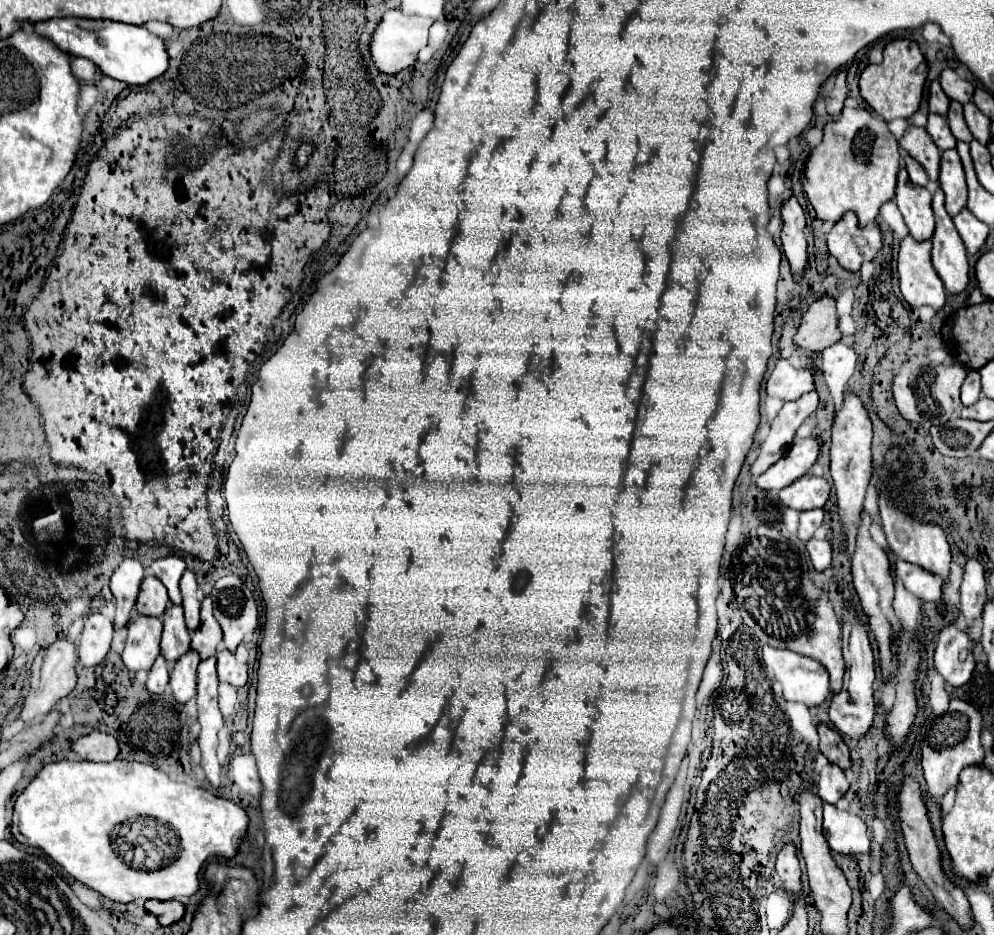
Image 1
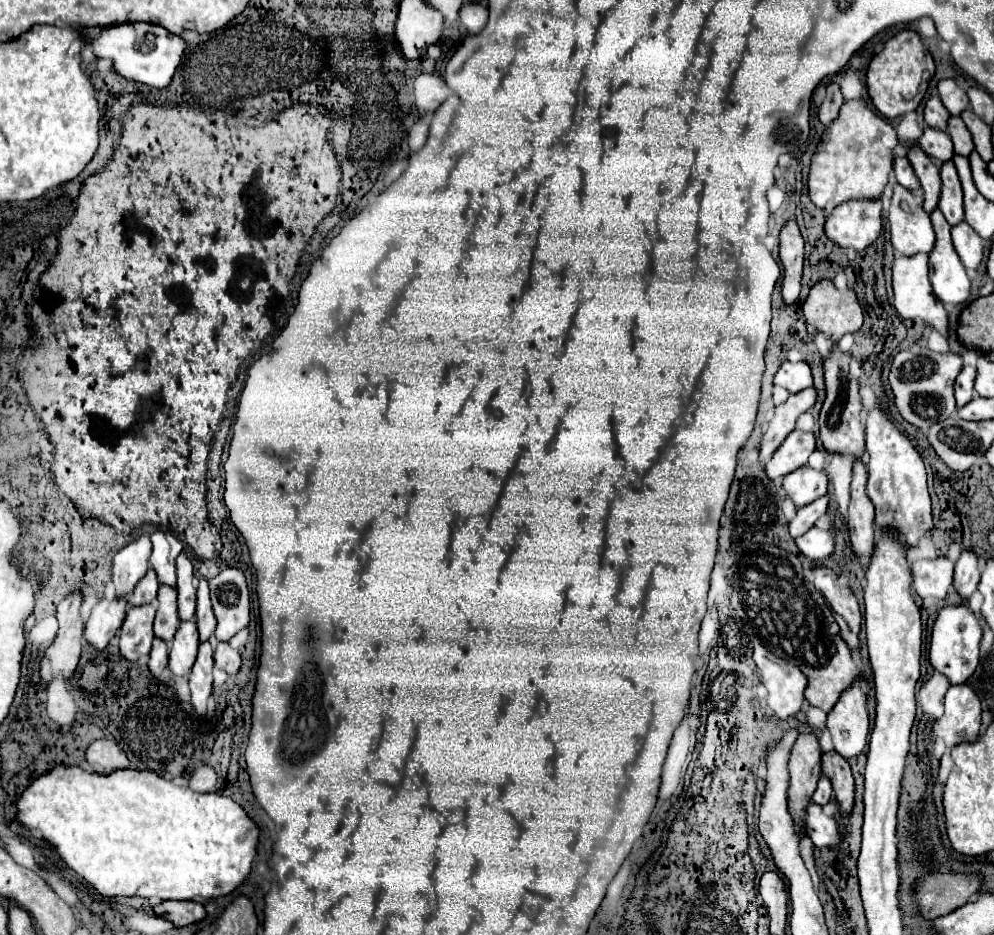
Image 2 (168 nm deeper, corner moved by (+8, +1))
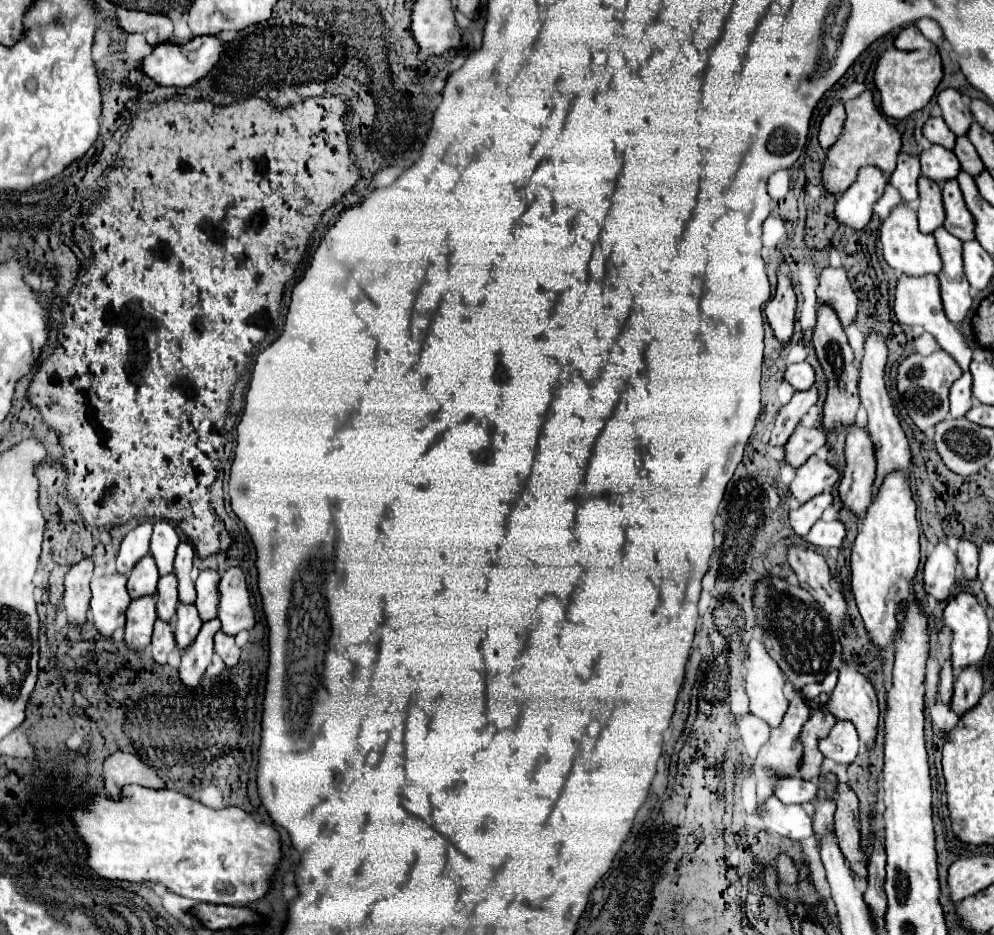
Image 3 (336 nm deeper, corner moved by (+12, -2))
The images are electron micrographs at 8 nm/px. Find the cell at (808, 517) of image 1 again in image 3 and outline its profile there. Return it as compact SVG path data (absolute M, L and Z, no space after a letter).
M824 492L816 498L812 498L812 502L808 504L802 504L800 508L792 510L790 512L790 526L792 530L798 534L798 536L806 536L810 526L820 520L822 512L832 504L832 494L830 492Z

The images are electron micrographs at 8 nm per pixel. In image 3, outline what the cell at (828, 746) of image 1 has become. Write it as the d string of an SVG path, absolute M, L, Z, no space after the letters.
M836 782L836 814L834 834L838 838L844 858L850 862L852 872L866 878L866 856L860 852L860 828L858 828L858 798L848 784Z

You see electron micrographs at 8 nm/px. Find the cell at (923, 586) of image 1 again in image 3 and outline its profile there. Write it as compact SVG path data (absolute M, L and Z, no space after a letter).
M940 542L924 564L924 592L936 600L946 600L956 582L956 554L948 544Z

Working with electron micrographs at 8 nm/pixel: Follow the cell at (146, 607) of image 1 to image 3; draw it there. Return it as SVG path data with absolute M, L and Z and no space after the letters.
M150 556L142 558L140 564L136 564L136 568L132 570L130 578L128 578L128 594L132 600L148 596L148 594L156 594L156 584L158 584L158 568L154 564L154 560Z

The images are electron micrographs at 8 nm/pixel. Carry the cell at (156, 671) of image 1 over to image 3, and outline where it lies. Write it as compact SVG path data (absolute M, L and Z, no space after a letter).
M156 620L154 634L152 634L152 644L150 644L150 652L152 652L154 662L166 664L166 658L174 648L176 648L176 642L174 642L172 626L162 622L162 620Z

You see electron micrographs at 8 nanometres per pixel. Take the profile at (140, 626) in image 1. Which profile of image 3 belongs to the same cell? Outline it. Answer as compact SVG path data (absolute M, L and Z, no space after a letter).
M154 596L132 600L126 610L126 634L124 634L126 646L134 652L142 652L150 644L154 622L156 622Z

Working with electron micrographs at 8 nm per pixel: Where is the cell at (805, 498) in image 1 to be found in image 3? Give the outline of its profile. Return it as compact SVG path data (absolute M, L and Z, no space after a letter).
M812 456L808 462L804 462L798 470L794 480L790 482L790 494L800 502L808 502L810 498L832 490L832 486L840 480L840 474L828 464Z

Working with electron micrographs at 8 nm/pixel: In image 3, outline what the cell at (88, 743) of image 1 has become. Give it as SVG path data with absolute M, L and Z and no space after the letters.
M122 750L106 756L104 764L104 788L106 794L118 798L120 788L126 784L140 784L148 788L164 788L164 782L156 776L156 772L142 764L134 754L126 754Z

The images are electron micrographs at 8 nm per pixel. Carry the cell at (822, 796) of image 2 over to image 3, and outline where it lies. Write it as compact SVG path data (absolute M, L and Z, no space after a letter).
M800 776L782 778L778 782L774 794L784 804L806 804L806 802L812 802L812 798L816 798L818 784L816 782L806 782Z

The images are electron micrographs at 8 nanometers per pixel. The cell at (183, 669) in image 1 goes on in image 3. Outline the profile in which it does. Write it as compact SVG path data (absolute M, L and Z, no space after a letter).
M178 604L176 618L174 618L172 626L174 626L176 648L178 648L178 652L182 652L184 648L188 648L192 644L192 640L196 640L196 634L200 632L200 626L202 626L196 606L194 604L190 604L190 606Z

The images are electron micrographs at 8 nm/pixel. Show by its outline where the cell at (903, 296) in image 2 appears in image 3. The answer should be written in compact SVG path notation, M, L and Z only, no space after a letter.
M902 274L898 278L896 284L896 300L894 300L894 312L898 322L908 324L908 326L922 326L926 332L930 332L942 350L946 350L958 364L962 370L968 370L970 358L972 358L972 350L966 346L964 336L960 334L960 330L956 330L956 326L952 326L952 322L948 322L944 310L942 310L942 300L940 300L940 284L938 278L934 274L922 274L920 278L908 278L906 274Z

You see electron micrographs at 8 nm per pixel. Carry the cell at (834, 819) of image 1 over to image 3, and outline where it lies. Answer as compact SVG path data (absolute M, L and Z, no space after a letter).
M770 798L762 806L762 822L768 834L780 834L794 842L812 838L812 816L802 806L786 806L778 798Z

